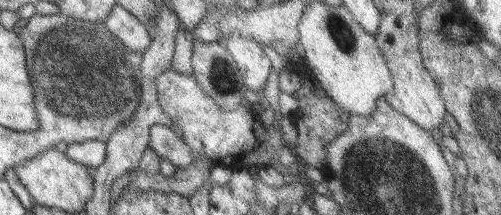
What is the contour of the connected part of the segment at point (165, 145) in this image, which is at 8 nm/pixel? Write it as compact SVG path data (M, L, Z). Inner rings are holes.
M155 124L149 128L148 151L175 168L183 169L191 163L189 148L165 125Z

